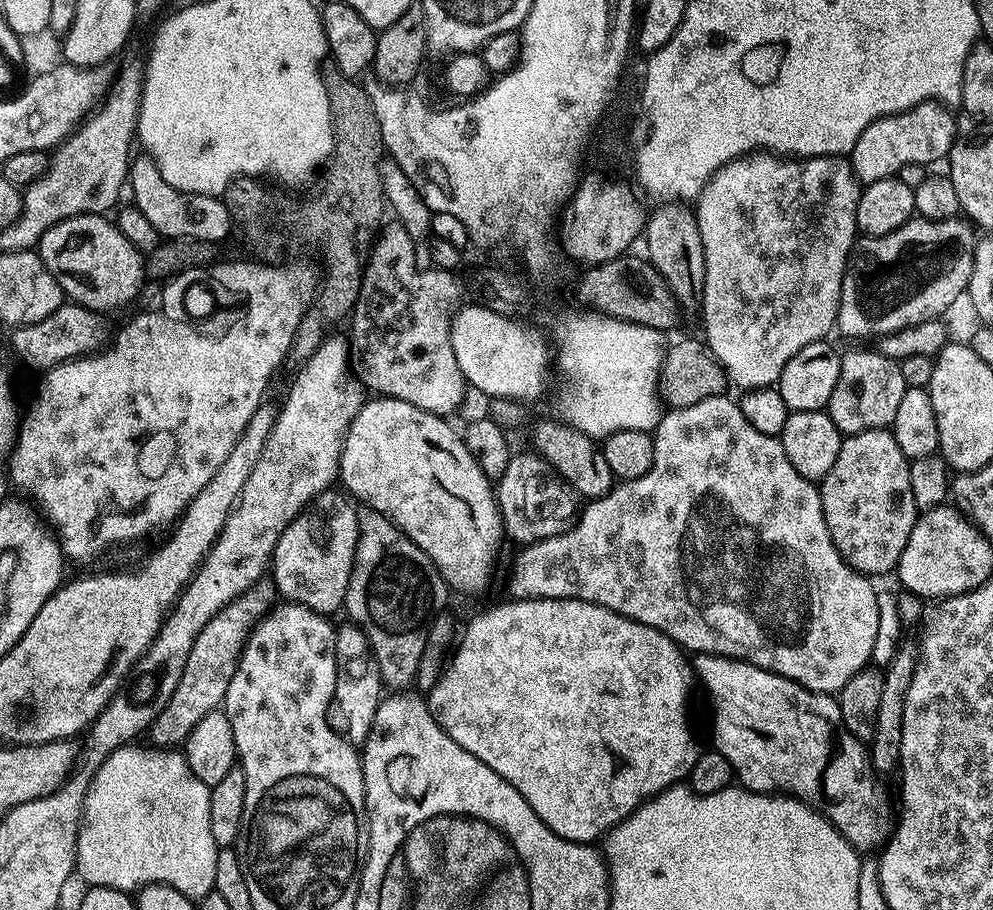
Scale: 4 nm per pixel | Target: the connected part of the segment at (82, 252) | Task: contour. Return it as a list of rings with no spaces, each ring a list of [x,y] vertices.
[[[100,214],[71,216],[50,226],[40,238],[38,255],[62,286],[65,297],[97,314],[130,303],[146,283],[145,257],[126,242],[111,219]]]

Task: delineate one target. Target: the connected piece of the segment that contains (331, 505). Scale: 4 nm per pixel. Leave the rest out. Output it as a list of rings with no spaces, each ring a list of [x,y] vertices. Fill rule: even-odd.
[[[319,492],[304,506],[278,538],[278,546],[270,561],[271,583],[276,585],[277,593],[285,601],[301,604],[327,617],[331,617],[332,612],[339,613],[344,607],[360,537],[353,501],[337,492]]]

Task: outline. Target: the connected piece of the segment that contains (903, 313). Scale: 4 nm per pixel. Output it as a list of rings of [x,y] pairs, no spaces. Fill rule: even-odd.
[[[963,219],[954,220],[907,220],[898,230],[885,236],[861,235],[852,245],[848,265],[842,278],[840,309],[836,315],[836,328],[844,336],[860,342],[863,336],[883,338],[891,332],[914,326],[918,322],[943,317],[944,311],[959,296],[965,295],[972,277],[972,250],[974,228]]]

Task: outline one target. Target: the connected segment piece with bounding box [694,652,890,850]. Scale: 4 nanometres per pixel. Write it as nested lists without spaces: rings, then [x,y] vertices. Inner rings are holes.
[[[701,652],[694,660],[694,676],[697,681],[704,683],[704,688],[708,691],[708,696],[712,699],[712,740],[715,751],[730,762],[735,779],[750,792],[766,792],[769,794],[784,793],[803,800],[805,804],[816,809],[820,815],[826,817],[833,826],[843,834],[852,847],[857,850],[876,850],[887,841],[890,835],[890,820],[888,824],[888,796],[880,789],[877,773],[872,770],[872,761],[868,759],[868,749],[854,734],[846,730],[842,722],[842,710],[840,701],[835,695],[827,692],[812,692],[809,688],[804,688],[796,684],[793,680],[782,678],[770,670],[762,670],[745,660],[731,660],[728,656],[711,656],[709,652]]]

